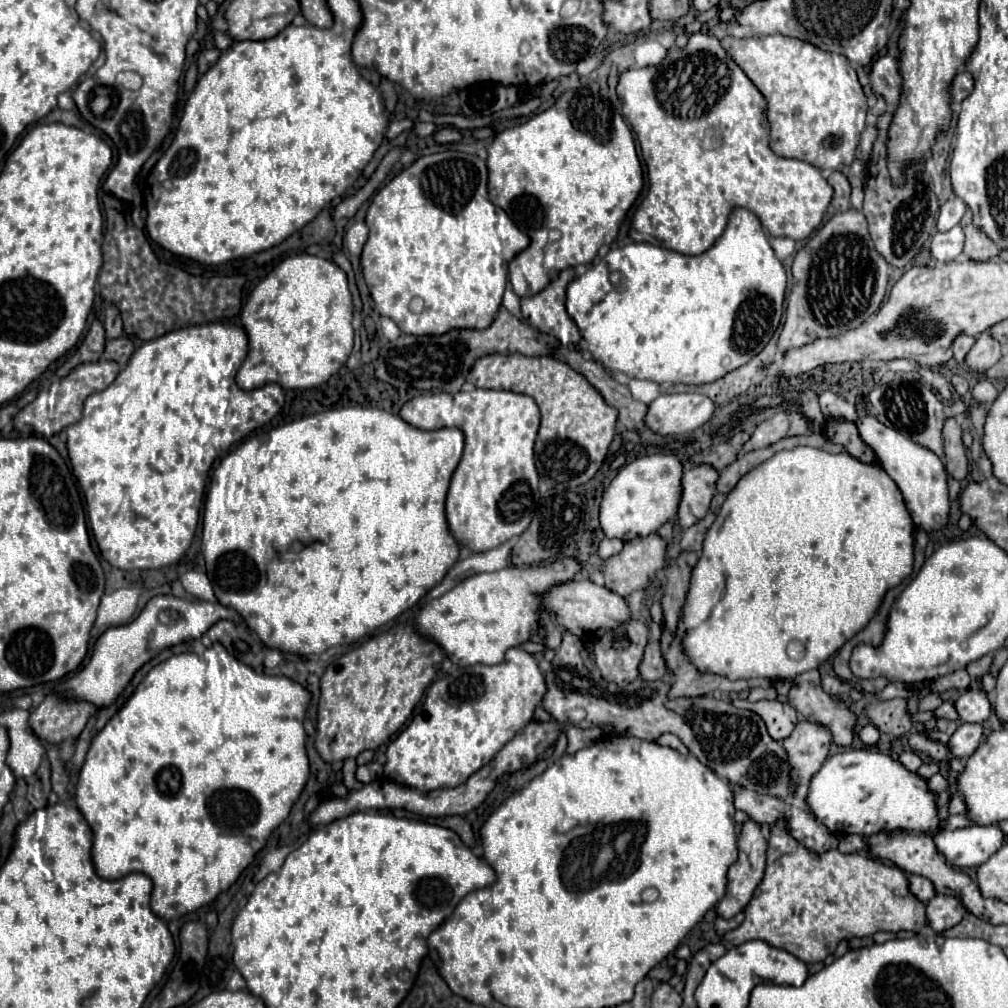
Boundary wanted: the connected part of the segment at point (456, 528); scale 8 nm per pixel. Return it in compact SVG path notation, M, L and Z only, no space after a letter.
M475 389L455 395L437 391L409 399L399 415L417 429L457 427L465 433L465 451L447 493L447 521L463 547L487 551L529 527L539 489L531 449L541 419L539 407L529 395L505 389Z

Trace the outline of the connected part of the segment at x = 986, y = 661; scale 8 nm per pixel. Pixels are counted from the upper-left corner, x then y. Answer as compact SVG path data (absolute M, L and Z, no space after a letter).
M985 655L983 659L973 661L973 663L967 667L967 673L969 673L971 677L983 677L983 675L989 673L991 663L993 663L993 661L991 661L991 655Z

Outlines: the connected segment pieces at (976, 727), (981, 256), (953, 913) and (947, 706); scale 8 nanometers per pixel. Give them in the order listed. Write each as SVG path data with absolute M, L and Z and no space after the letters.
M963 723L951 735L947 747L953 753L953 757L967 759L979 747L981 737L983 737L983 727L979 723Z
M967 209L967 213L961 219L961 227L965 231L965 255L969 255L975 261L987 261L995 259L999 249L997 245L981 231L977 225L973 225L973 213Z
M935 895L929 903L925 903L927 925L935 933L943 933L949 927L957 925L965 913L965 907L951 895Z
M943 703L939 705L935 711L933 711L935 719L951 719L951 721L957 721L957 711L953 707L953 703Z

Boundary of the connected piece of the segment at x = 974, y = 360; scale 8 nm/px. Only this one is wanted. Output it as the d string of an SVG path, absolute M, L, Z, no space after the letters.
M989 331L981 333L973 345L973 349L969 351L965 365L971 371L979 371L985 373L989 367L993 367L997 361L1001 359L1001 347L999 343L989 335Z

